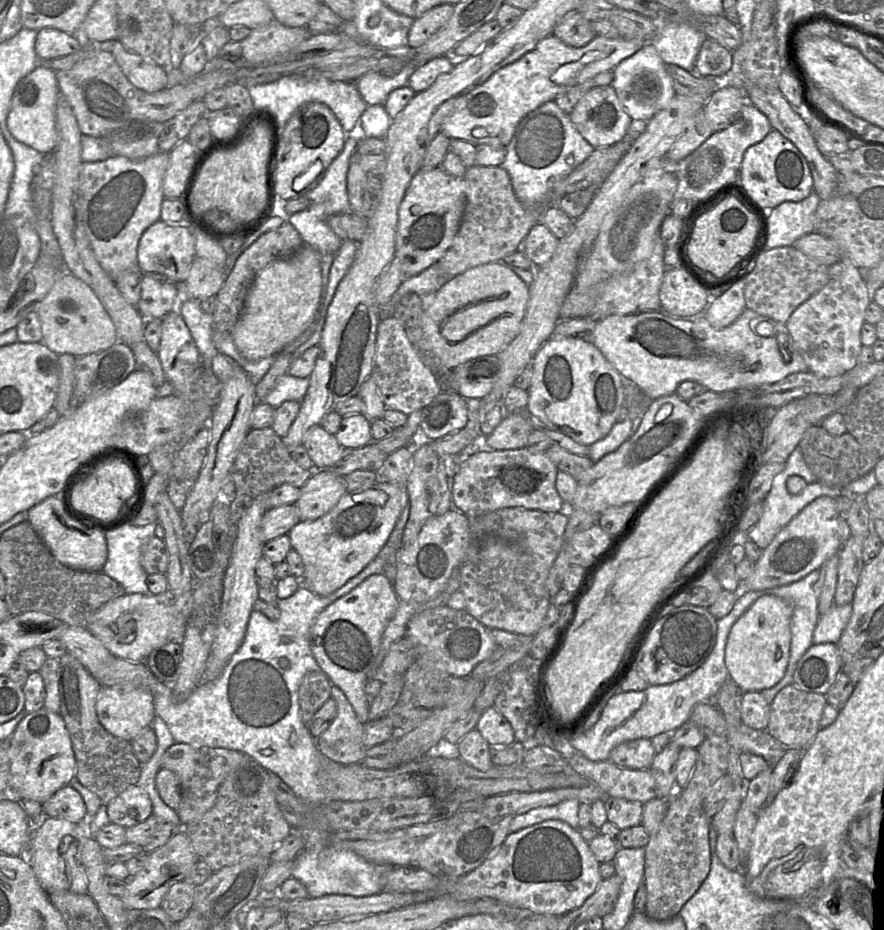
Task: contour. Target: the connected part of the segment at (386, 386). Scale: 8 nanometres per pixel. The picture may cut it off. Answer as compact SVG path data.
M392 315L378 324L370 378L374 380L386 409L406 415L422 410L442 391L437 376L425 364L421 352L410 341L402 324Z

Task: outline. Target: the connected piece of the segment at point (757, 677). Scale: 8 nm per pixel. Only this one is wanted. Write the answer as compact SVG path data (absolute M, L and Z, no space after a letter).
M766 595L757 599L733 624L727 639L725 648L725 665L728 671L728 677L734 680L743 692L760 692L762 690L775 686L784 676L790 656L791 646L791 617L792 617L792 606L786 600L774 596Z

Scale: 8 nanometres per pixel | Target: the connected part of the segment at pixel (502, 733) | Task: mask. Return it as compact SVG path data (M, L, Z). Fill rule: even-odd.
M494 706L481 713L475 729L490 746L509 745L515 741L510 723Z

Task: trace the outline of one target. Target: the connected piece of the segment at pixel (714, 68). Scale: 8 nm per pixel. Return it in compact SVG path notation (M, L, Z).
M706 39L698 53L693 72L701 77L722 79L733 65L733 52L716 40Z

